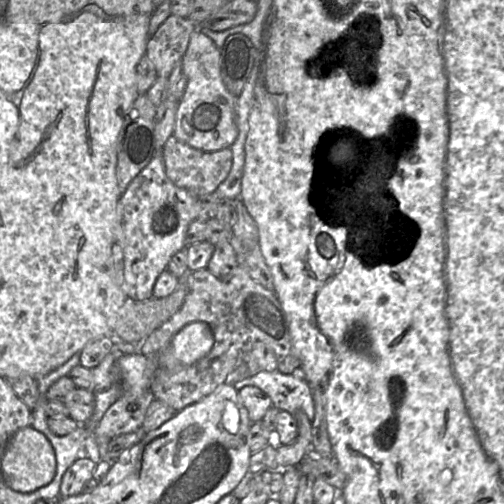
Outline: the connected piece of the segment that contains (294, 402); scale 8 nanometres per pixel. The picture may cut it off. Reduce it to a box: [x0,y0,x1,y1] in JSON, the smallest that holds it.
[233,370,314,422]

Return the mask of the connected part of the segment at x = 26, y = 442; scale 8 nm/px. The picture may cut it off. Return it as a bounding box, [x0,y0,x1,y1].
[1,426,56,493]

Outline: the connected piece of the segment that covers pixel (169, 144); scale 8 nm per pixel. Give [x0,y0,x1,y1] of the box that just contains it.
[162,136,233,196]

